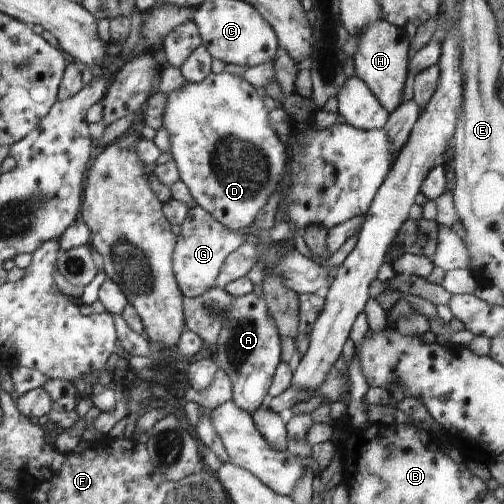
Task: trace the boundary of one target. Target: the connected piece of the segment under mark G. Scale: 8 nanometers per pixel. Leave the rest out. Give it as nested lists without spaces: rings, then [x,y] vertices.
[[[194,206],[190,209],[184,222],[180,224],[180,236],[173,260],[173,270],[177,276],[178,287],[187,298],[196,298],[210,288],[217,286],[218,277],[230,254],[236,252],[247,241],[255,240],[252,235],[238,234],[222,226],[210,216],[209,212]]]

